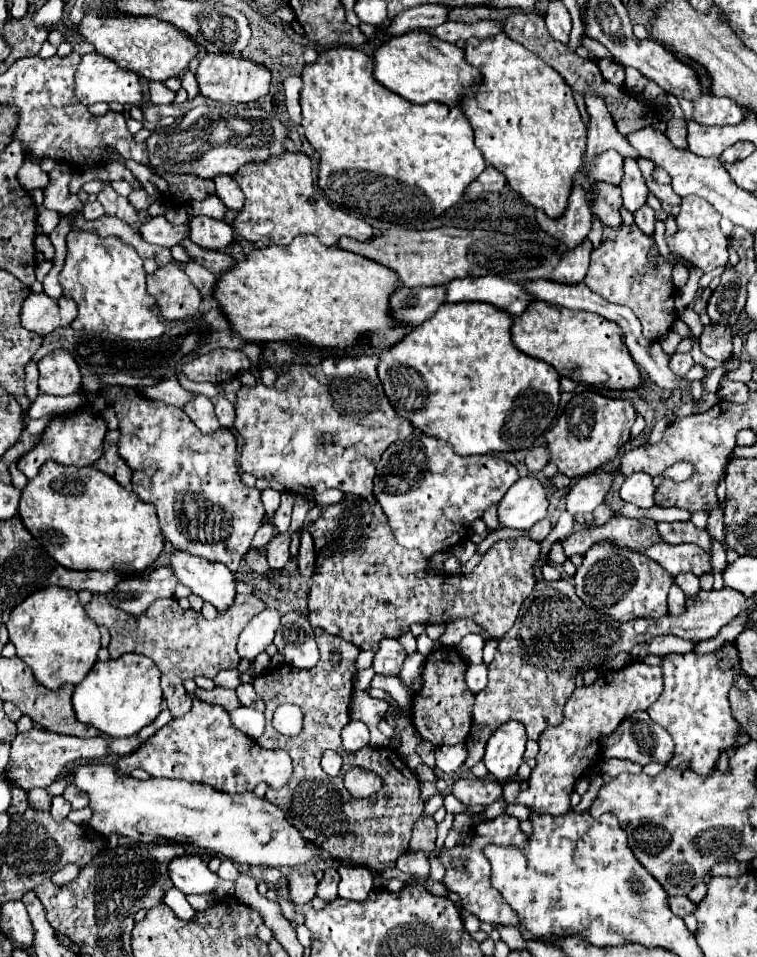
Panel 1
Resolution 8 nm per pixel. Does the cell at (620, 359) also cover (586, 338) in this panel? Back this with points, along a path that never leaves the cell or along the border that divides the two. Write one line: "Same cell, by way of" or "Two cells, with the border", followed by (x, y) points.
Same cell, by way of (610, 359)

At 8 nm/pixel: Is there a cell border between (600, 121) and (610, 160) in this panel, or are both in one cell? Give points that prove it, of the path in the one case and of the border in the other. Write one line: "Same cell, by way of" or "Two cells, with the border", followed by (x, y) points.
Two cells, with the border (591, 164), (595, 157), (601, 156), (601, 153), (604, 153), (609, 149), (617, 150), (618, 153), (620, 153), (624, 158)

